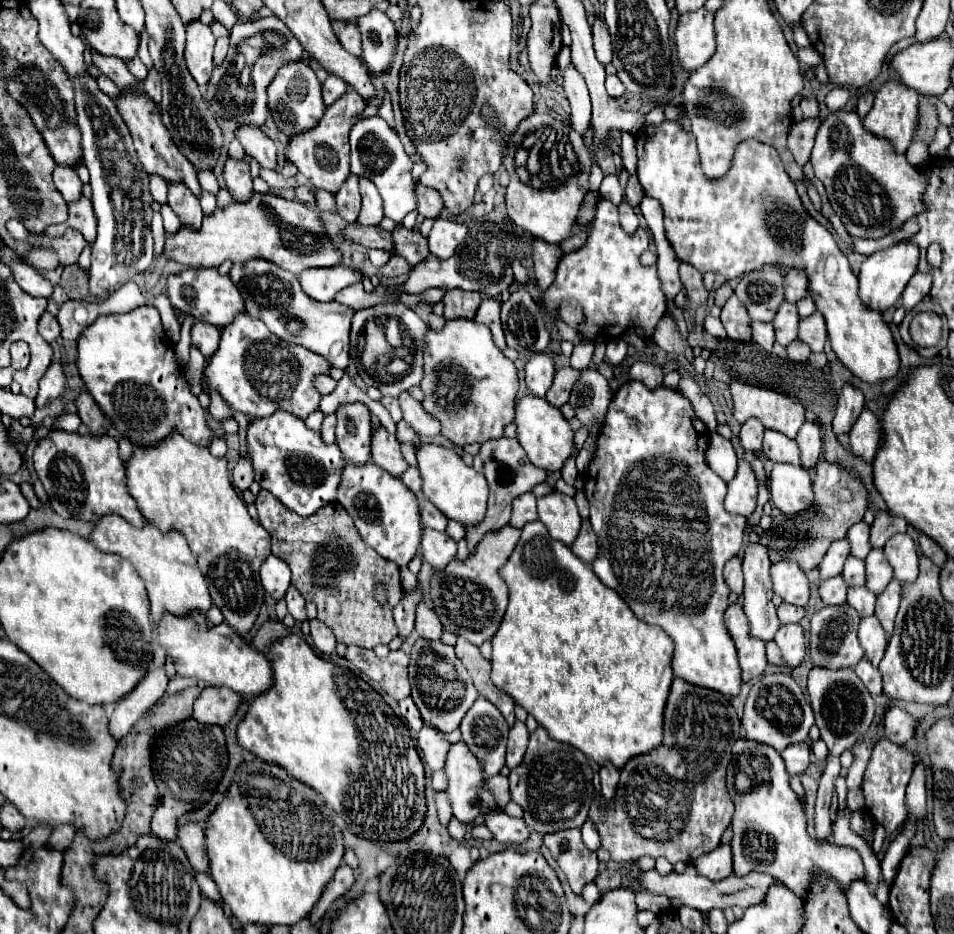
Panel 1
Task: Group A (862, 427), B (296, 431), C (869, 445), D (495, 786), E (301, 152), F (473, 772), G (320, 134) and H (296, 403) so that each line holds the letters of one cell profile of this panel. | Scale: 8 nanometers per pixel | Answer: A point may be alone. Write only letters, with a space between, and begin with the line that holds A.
A C
B
D
E G
F
H

